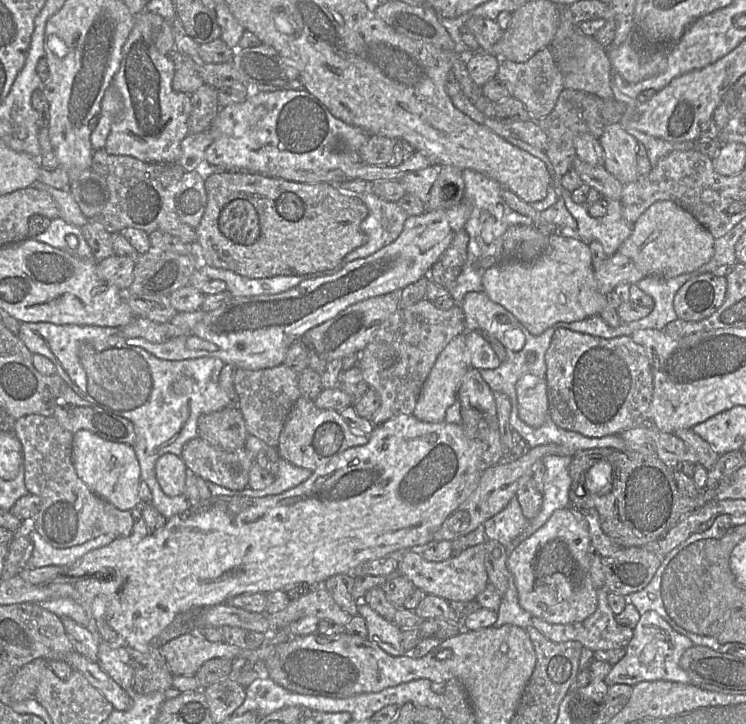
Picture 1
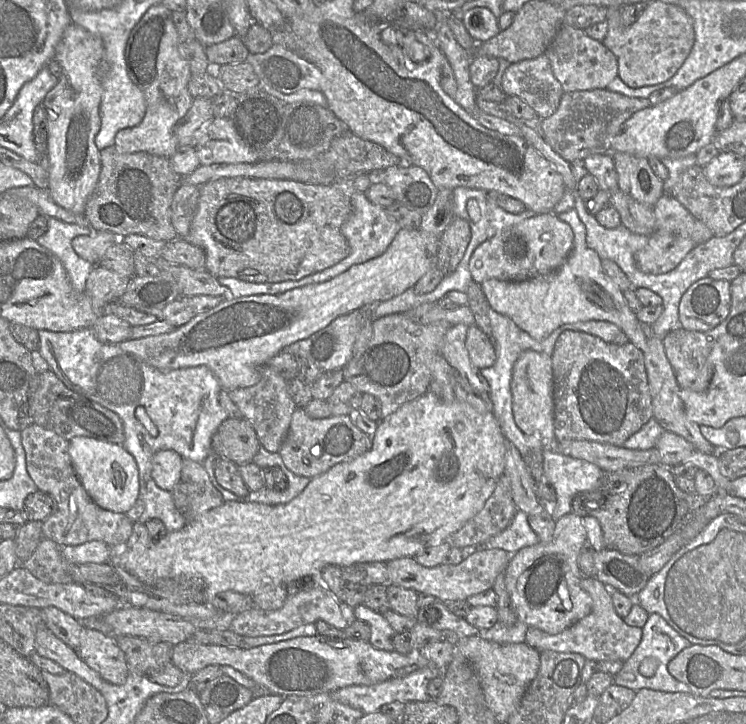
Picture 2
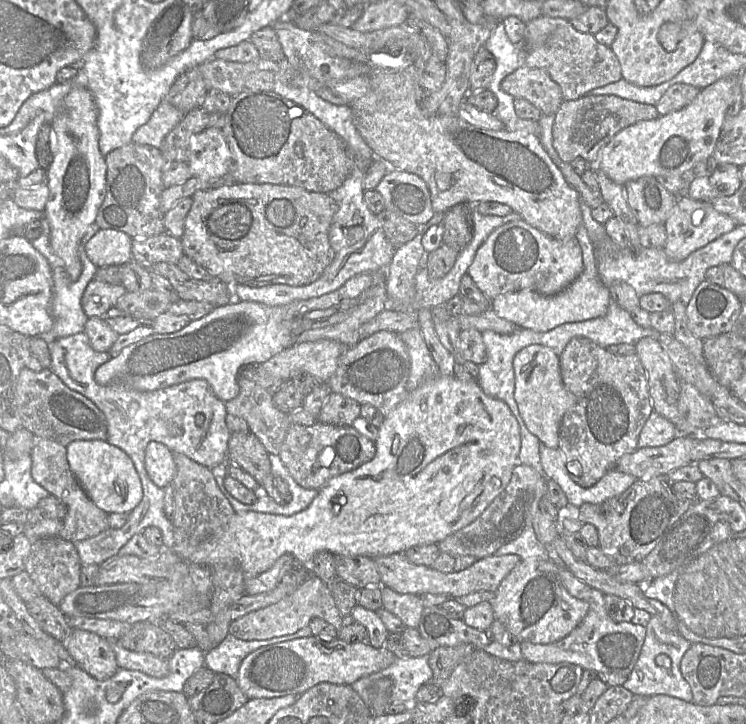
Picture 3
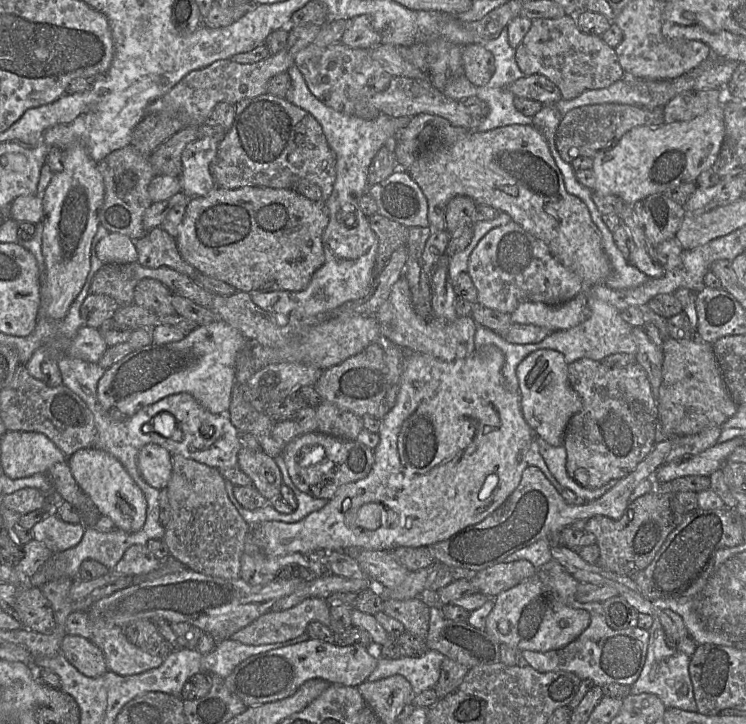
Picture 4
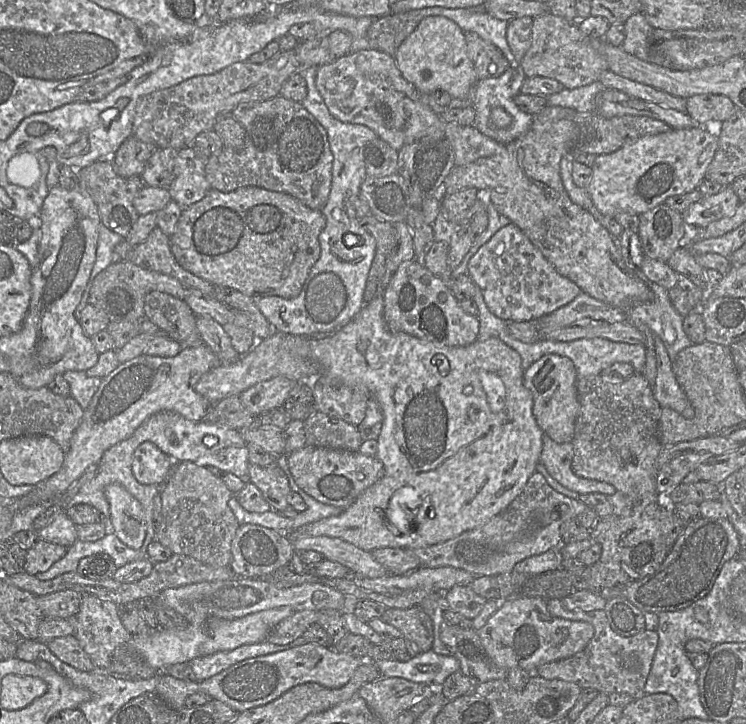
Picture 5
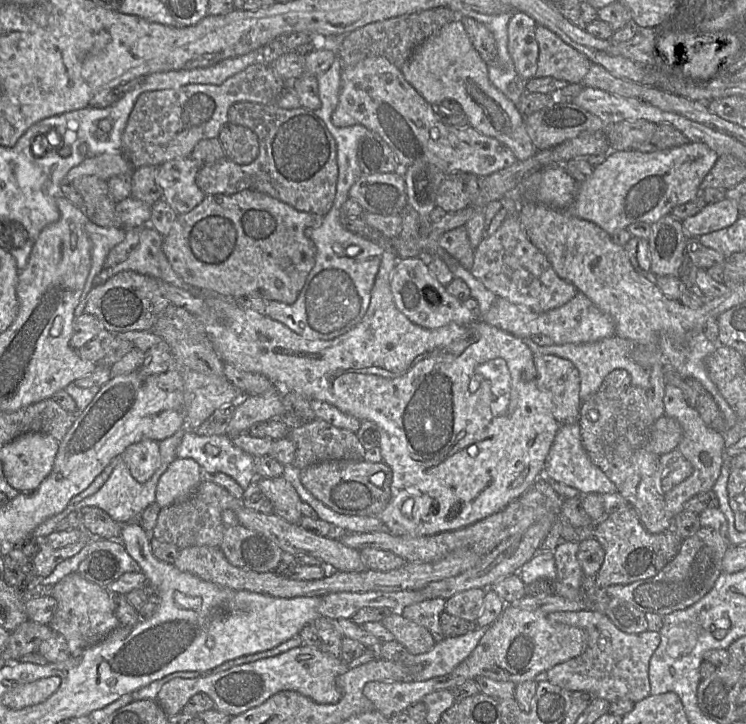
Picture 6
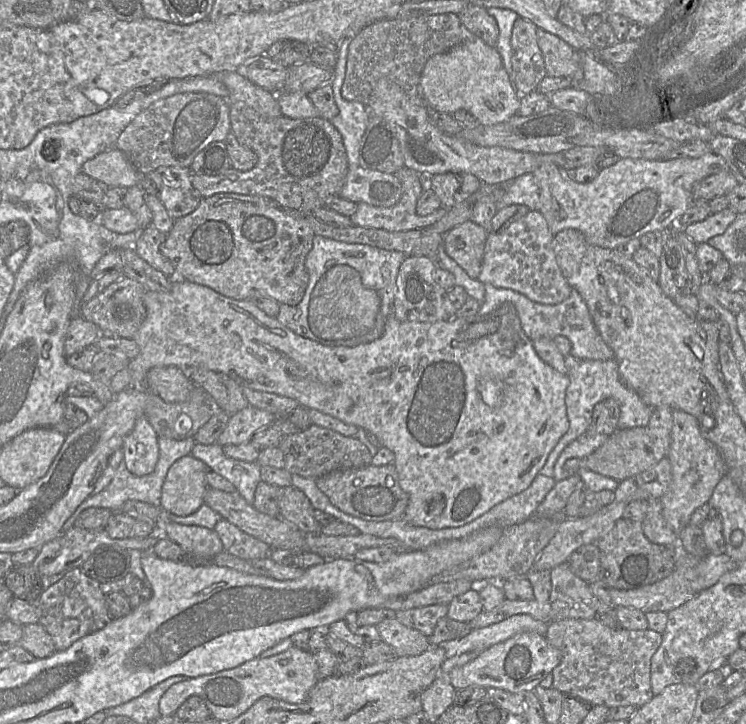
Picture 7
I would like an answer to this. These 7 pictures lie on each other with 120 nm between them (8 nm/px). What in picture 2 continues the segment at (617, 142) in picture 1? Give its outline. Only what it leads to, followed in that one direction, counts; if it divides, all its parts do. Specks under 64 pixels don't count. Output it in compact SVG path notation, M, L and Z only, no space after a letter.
M626 152L610 154L618 174L620 190L645 205L654 206L664 195L664 185L653 172L648 159Z

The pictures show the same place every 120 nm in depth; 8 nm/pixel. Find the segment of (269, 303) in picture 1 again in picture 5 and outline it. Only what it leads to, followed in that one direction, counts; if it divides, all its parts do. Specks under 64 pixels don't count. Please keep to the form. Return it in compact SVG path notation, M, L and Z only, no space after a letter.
M203 343L185 347L174 357L142 354L119 364L103 378L90 405L84 410L61 469L29 494L11 501L11 508L24 509L66 492L86 471L98 465L106 450L129 438L142 423L158 412L176 412L194 422L205 420L212 405L197 393L195 386L202 375L219 364L217 356Z

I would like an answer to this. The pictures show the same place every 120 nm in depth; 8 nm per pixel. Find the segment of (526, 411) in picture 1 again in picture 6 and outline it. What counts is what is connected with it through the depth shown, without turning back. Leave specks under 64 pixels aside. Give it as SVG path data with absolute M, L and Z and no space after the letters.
M535 354L537 385L547 391L553 402L553 416L561 424L578 422L581 400L577 368L565 358Z

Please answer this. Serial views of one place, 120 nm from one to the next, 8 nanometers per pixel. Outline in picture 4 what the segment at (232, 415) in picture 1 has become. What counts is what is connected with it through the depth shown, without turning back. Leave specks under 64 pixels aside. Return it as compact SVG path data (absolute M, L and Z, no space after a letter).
M242 447L238 453L238 467L268 502L280 496L282 475L271 456L262 450L254 451Z

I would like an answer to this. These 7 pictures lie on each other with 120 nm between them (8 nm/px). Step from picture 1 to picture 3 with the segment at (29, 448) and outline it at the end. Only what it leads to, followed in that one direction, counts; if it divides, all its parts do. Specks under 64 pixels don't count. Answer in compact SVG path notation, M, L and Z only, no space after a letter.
M36 438L30 457L32 461L31 475L34 481L67 507L67 514L62 520L63 527L58 537L75 543L94 537L109 528L108 514L92 502L72 473L65 446L50 439Z

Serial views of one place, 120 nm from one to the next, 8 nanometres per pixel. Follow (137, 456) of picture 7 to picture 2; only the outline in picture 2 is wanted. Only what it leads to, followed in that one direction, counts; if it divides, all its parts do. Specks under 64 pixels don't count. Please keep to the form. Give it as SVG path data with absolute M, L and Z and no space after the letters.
M160 450L153 455L151 476L159 488L171 492L181 481L182 459L173 450Z

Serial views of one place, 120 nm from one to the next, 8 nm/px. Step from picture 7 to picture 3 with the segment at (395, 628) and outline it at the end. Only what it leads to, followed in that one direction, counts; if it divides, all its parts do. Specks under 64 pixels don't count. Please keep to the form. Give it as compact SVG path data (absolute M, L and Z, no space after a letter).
M389 587L381 588L383 608L401 619L407 627L418 628L425 608L421 597L415 594L401 594Z

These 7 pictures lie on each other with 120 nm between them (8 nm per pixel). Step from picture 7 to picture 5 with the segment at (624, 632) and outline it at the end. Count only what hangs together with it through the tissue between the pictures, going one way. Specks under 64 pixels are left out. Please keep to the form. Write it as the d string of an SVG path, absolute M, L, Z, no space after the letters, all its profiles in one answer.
M560 599L547 601L548 611L559 618L588 622L594 627L594 636L579 653L558 661L543 664L537 668L537 675L545 679L559 679L577 684L581 689L594 688L605 694L626 693L634 699L646 695L645 684L648 679L659 635L656 631L644 630L633 636L616 633L604 610L569 610Z

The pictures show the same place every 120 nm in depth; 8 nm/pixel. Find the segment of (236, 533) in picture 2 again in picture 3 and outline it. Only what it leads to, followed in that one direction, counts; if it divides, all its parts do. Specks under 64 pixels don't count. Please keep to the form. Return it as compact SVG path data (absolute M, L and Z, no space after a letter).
M439 374L411 391L408 397L383 419L379 427L375 447L376 453L371 461L350 472L331 478L325 486L318 490L317 496L305 510L292 516L254 511L235 513L224 530L212 536L200 546L184 549L178 548L174 544L172 549L168 551L172 551L188 563L200 566L210 566L214 564L238 566L242 570L245 580L256 577L269 570L278 558L284 554L292 555L301 565L309 565L313 556L321 551L328 551L334 555L341 556L367 556L376 558L394 553L404 553L407 549L416 546L438 544L451 534L474 522L494 499L505 490L511 480L514 467L519 464L518 456L521 448L521 432L519 424L509 406L502 400L487 396L477 380L472 379L465 381L454 376Z

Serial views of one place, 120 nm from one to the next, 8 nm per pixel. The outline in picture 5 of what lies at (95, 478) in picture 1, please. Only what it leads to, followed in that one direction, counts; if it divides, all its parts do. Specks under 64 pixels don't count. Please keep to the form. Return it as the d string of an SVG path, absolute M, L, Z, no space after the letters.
M110 484L105 490L110 506L107 524L126 546L138 550L146 537L145 513L140 502L119 484Z

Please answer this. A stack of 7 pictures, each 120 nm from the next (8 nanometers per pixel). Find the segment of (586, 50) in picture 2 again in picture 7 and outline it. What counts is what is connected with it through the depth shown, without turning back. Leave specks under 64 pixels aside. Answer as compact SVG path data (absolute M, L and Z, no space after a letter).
M540 28L537 29L537 41L544 56L547 76L571 78L578 69L578 51Z

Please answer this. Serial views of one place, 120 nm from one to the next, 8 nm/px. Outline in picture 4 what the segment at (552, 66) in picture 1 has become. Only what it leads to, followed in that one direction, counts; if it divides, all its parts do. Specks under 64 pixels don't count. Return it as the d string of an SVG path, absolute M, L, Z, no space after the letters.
M541 74L524 76L506 87L516 97L541 102L543 105L554 105L561 99L560 89Z

